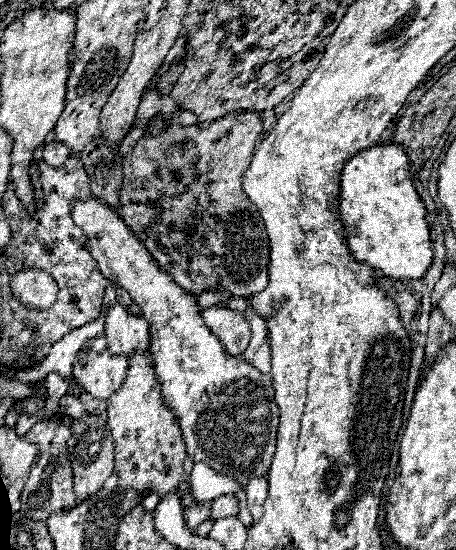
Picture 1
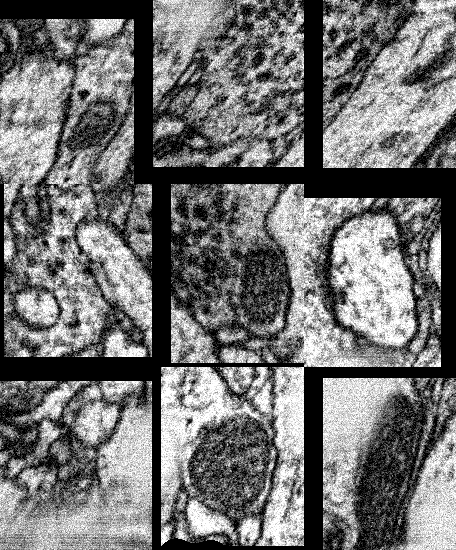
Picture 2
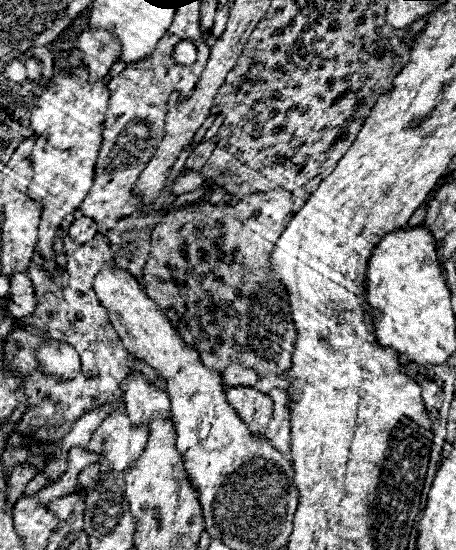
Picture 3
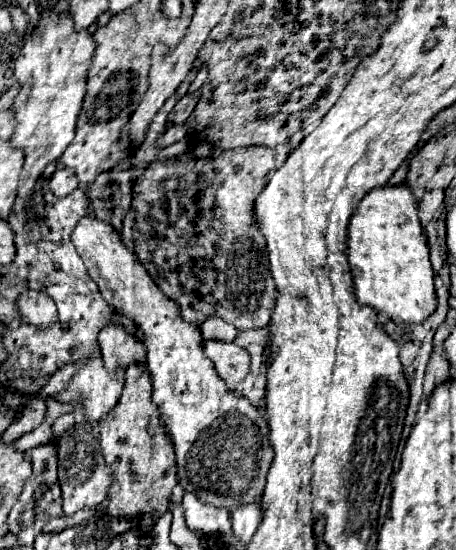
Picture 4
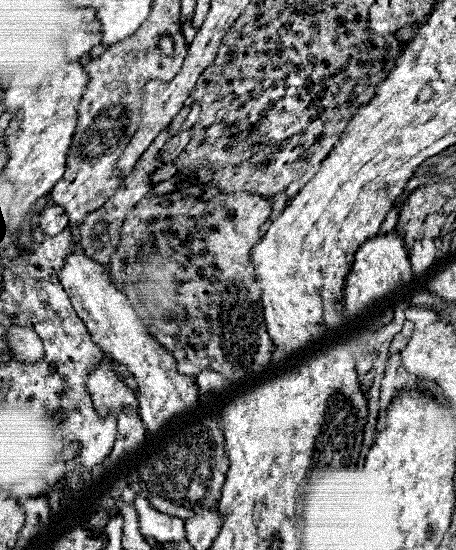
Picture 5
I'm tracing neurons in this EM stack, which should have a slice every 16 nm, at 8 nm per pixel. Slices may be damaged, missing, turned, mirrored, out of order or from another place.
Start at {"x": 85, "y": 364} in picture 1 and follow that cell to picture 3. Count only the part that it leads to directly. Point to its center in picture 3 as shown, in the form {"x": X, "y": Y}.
{"x": 120, "y": 444}

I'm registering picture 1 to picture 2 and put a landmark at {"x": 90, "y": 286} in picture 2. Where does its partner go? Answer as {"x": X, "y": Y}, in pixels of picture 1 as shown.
{"x": 87, "y": 263}

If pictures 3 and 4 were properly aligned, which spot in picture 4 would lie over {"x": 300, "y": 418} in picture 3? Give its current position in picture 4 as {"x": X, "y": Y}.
{"x": 276, "y": 374}

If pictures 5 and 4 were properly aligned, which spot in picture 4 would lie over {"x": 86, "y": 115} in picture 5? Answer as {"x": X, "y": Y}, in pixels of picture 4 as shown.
{"x": 96, "y": 81}

